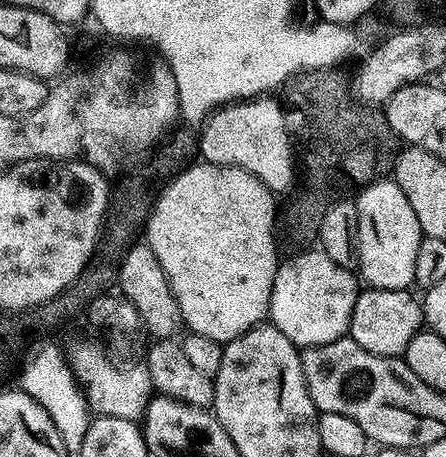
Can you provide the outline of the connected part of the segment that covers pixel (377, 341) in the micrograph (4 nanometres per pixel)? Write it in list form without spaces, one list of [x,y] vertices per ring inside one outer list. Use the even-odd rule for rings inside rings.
[[[368,286],[365,289],[365,292],[363,289],[357,295],[354,302],[354,310],[348,323],[350,339],[358,342],[362,350],[370,350],[370,354],[403,357],[406,346],[410,346],[410,338],[417,336],[425,323],[421,301],[417,297],[415,300],[411,291],[402,288],[386,290]]]

